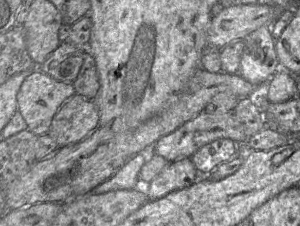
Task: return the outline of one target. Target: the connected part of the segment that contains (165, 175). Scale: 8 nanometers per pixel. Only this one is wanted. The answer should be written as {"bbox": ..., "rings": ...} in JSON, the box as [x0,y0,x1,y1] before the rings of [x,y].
{"bbox":[146,158,203,200],"rings":[[[191,158],[170,162],[146,187],[148,200],[158,200],[170,192],[187,188],[203,177],[196,170]]]}

